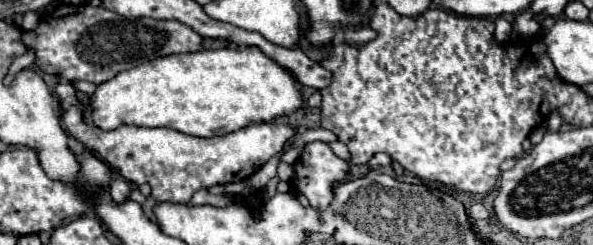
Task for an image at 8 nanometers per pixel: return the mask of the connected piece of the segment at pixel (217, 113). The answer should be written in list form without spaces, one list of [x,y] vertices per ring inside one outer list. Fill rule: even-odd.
[[[238,47],[238,49],[208,49],[196,53],[180,53],[158,57],[142,63],[130,71],[120,71],[106,83],[100,83],[90,95],[92,125],[102,131],[118,129],[124,125],[136,127],[170,127],[194,137],[216,137],[238,131],[252,123],[262,123],[276,119],[280,115],[290,115],[302,105],[300,91],[294,77],[286,69],[278,69],[260,49]]]

